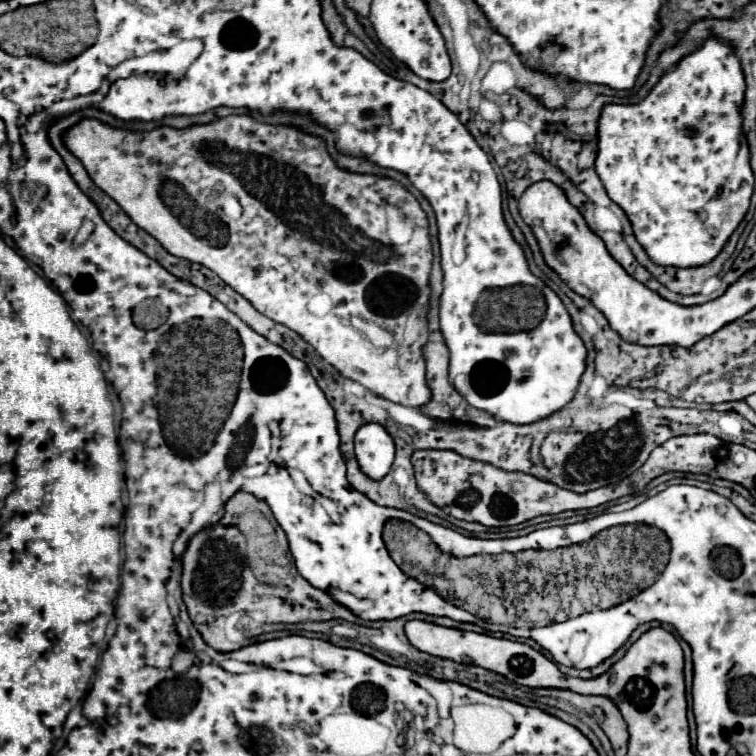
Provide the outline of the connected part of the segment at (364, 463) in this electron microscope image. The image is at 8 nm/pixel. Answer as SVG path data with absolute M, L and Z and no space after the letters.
M365 424L355 434L355 456L365 476L371 480L381 480L387 476L393 464L393 438L381 424Z

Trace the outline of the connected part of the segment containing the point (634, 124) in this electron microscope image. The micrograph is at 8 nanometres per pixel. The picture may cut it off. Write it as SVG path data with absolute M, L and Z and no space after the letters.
M711 36L705 40L705 44L683 58L671 72L667 72L659 84L649 92L649 96L635 104L635 106L619 106L619 104L607 104L599 118L599 154L597 154L597 174L601 176L601 182L607 188L609 198L623 208L623 212L629 216L629 222L633 224L633 234L637 236L637 242L645 248L647 256L659 264L659 266L675 266L675 268L695 268L709 264L727 244L729 236L735 232L735 228L745 218L751 194L753 194L753 172L749 166L749 146L745 140L745 134L741 130L741 102L745 94L745 78L739 64L739 58L735 50L725 44L723 40Z

